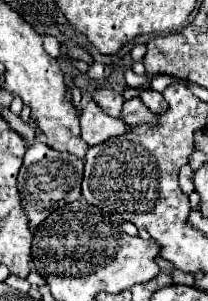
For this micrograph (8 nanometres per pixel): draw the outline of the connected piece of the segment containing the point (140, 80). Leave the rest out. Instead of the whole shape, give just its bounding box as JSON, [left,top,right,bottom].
[124,69,156,88]

